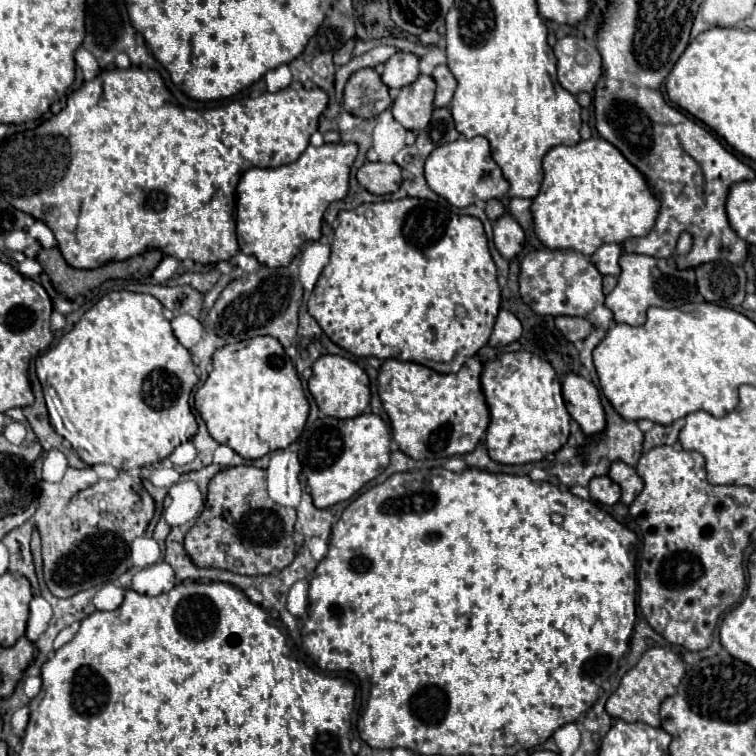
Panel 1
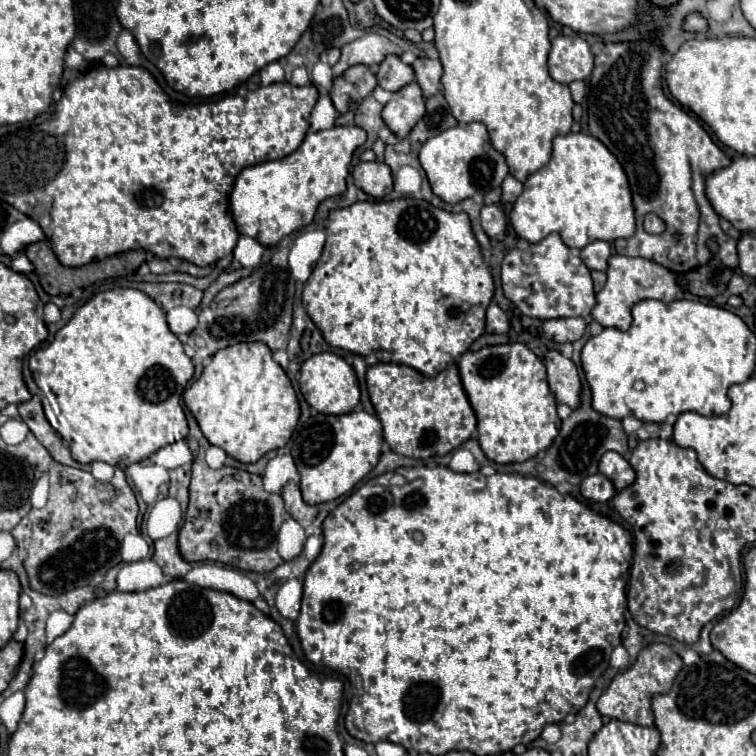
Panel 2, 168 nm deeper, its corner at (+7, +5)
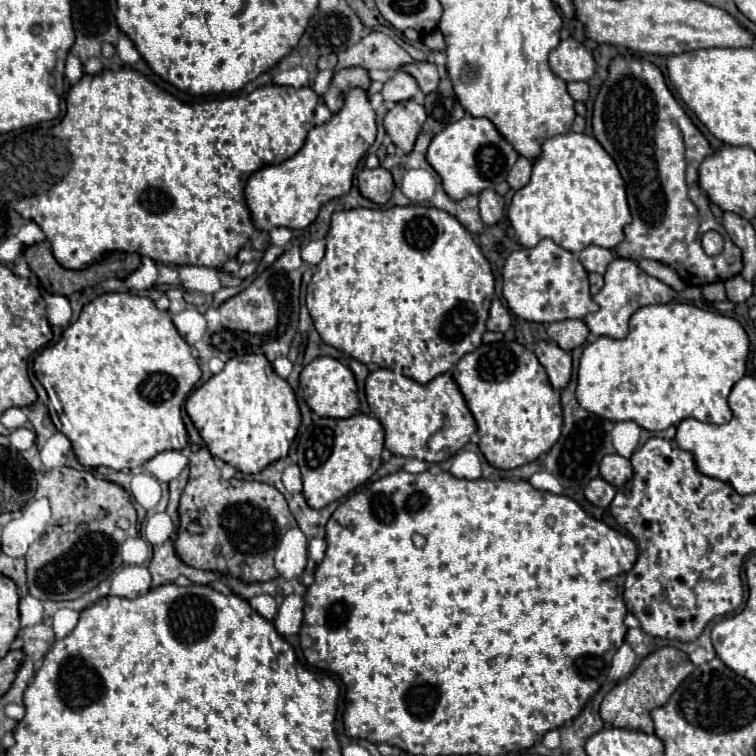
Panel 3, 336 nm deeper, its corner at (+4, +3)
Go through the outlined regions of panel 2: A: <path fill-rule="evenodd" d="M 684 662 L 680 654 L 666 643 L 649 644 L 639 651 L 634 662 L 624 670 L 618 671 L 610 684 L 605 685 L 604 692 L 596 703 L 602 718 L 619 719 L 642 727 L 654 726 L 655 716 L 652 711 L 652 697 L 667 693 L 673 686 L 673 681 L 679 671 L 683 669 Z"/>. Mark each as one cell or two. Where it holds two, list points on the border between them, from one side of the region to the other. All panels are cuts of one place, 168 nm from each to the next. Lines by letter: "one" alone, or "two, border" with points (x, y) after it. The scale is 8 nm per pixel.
A: one

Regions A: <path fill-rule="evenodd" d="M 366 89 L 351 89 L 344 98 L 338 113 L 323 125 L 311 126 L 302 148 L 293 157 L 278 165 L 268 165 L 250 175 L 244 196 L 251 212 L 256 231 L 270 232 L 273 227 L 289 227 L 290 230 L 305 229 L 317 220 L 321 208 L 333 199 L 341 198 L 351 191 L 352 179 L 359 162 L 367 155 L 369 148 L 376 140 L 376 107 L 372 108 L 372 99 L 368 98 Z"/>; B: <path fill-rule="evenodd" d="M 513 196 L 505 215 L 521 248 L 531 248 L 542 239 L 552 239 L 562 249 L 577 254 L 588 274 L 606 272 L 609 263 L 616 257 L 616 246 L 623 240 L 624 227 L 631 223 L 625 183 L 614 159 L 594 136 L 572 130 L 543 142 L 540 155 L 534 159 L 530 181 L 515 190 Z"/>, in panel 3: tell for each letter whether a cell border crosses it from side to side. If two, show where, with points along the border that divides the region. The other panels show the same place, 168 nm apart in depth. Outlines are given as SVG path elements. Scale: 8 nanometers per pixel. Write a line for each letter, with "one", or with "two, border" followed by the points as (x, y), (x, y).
A: one
B: two, border (613, 251), (609, 248), (591, 244), (577, 254)

